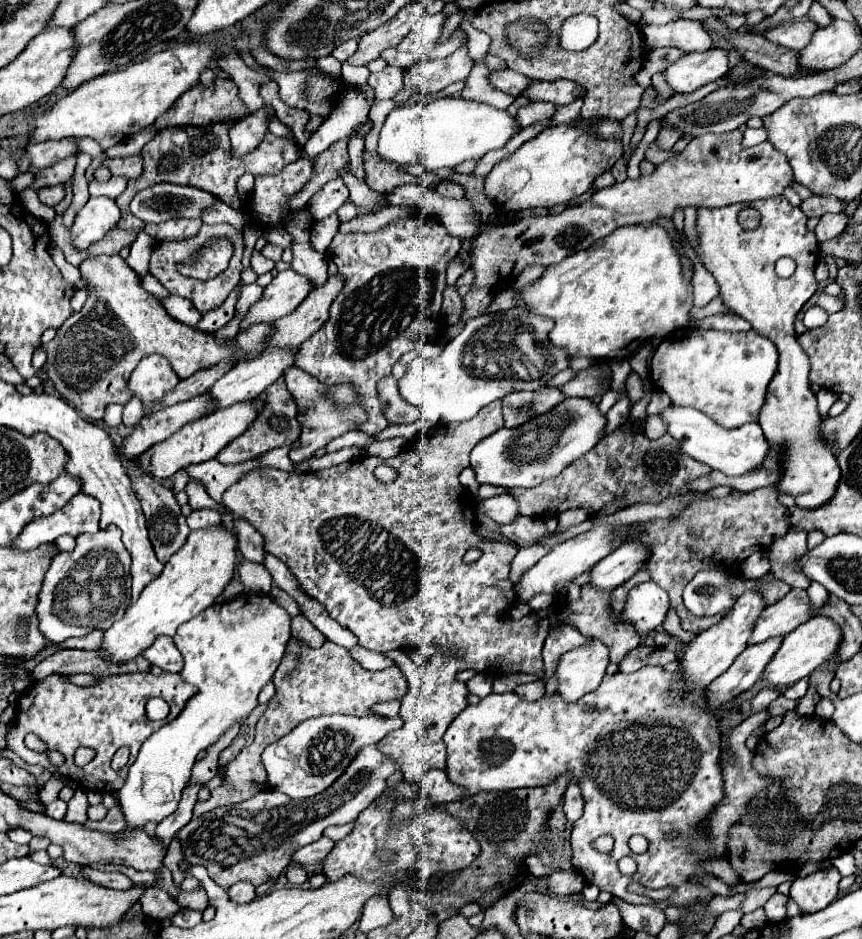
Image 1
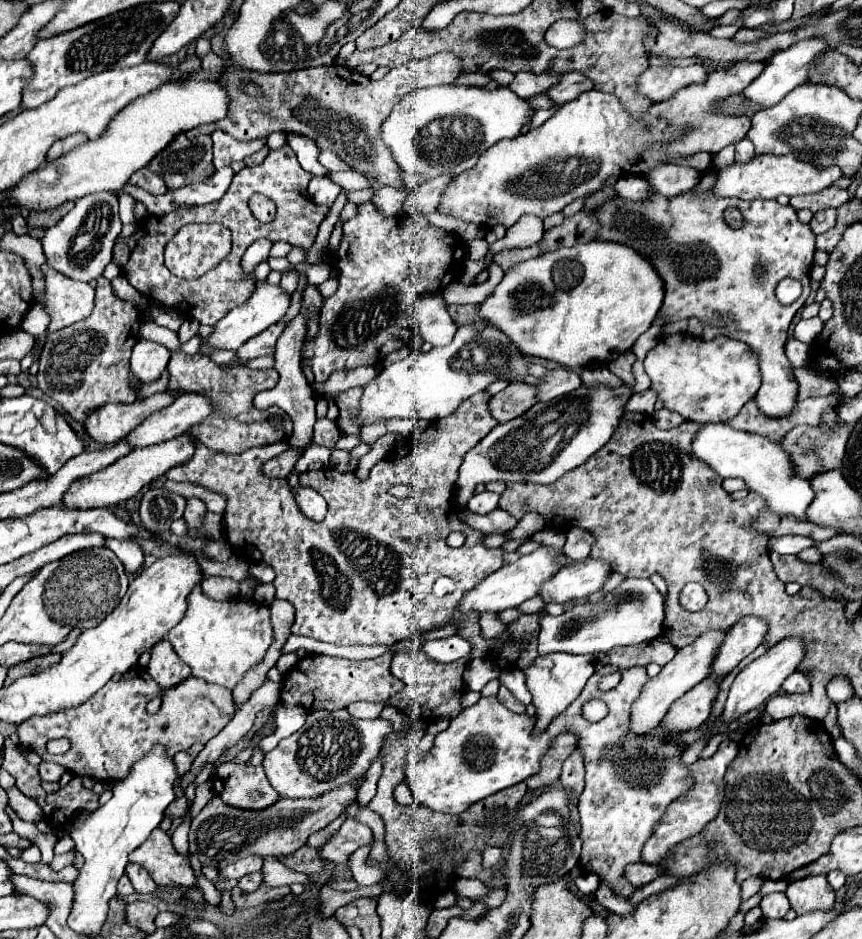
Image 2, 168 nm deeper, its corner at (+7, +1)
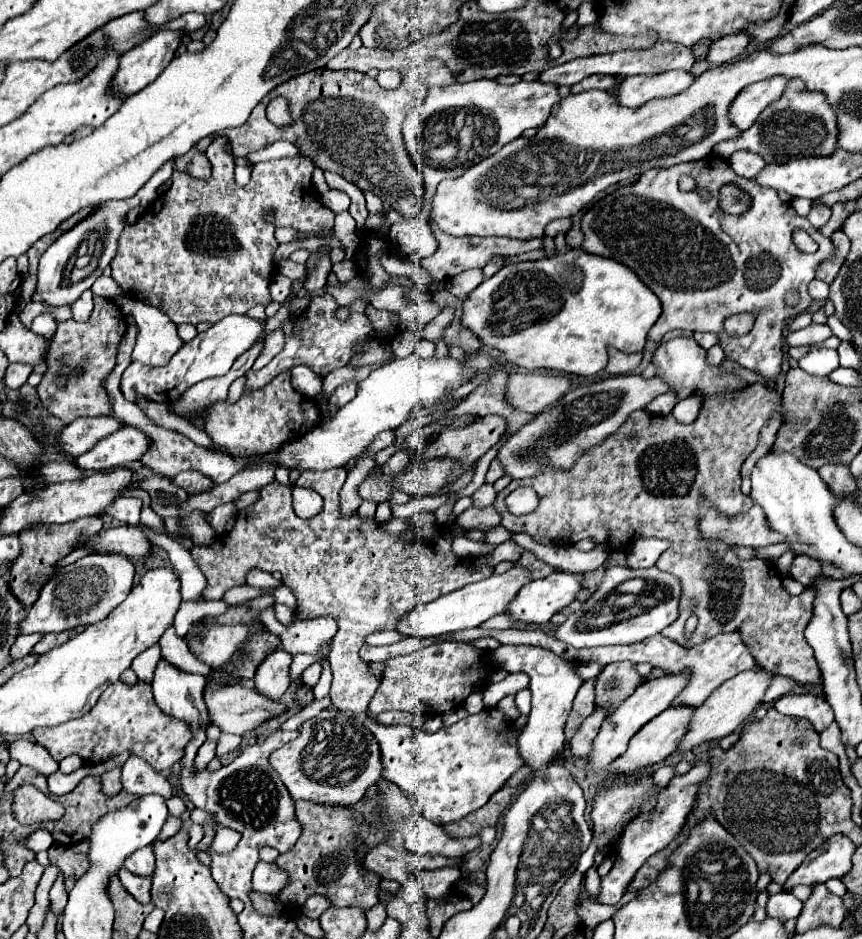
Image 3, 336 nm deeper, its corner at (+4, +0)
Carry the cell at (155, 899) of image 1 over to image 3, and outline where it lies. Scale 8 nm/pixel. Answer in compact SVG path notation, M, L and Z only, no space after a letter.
M152 845L142 847L140 851L134 851L134 853L124 861L124 867L126 867L128 871L132 871L134 875L150 877L150 875L154 873L154 851L152 851Z

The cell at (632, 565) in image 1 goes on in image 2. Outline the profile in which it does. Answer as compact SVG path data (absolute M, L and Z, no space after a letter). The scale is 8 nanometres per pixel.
M585 558L581 562L571 562L569 566L561 568L551 582L545 582L541 588L541 596L545 602L569 602L587 598L589 594L603 588L605 580L611 574L611 566L605 560Z

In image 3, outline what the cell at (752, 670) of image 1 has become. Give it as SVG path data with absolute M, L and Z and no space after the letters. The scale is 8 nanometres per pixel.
M668 707L666 711L662 711L660 715L656 715L656 719L650 719L628 743L628 749L624 755L620 755L612 765L610 765L610 773L612 775L632 775L644 767L650 767L654 763L660 763L664 761L680 743L684 731L686 731L686 725L688 725L688 719L692 717L692 707L686 709L686 707Z

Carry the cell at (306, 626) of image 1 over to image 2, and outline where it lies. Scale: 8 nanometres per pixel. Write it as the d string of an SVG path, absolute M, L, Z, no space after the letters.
M295 652L283 654L277 661L276 667L278 668L279 672L281 672L281 674L284 674L287 672L287 670L290 670L293 666L295 666L297 662L298 658Z

